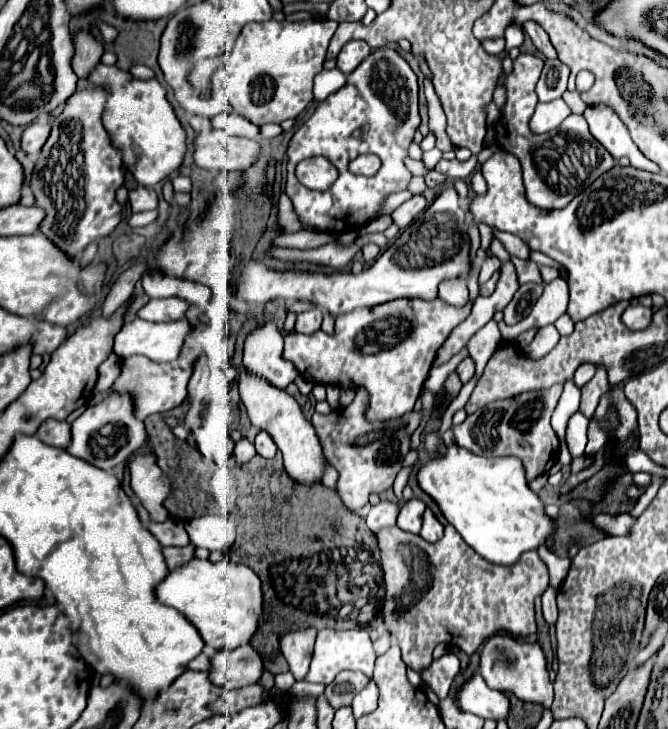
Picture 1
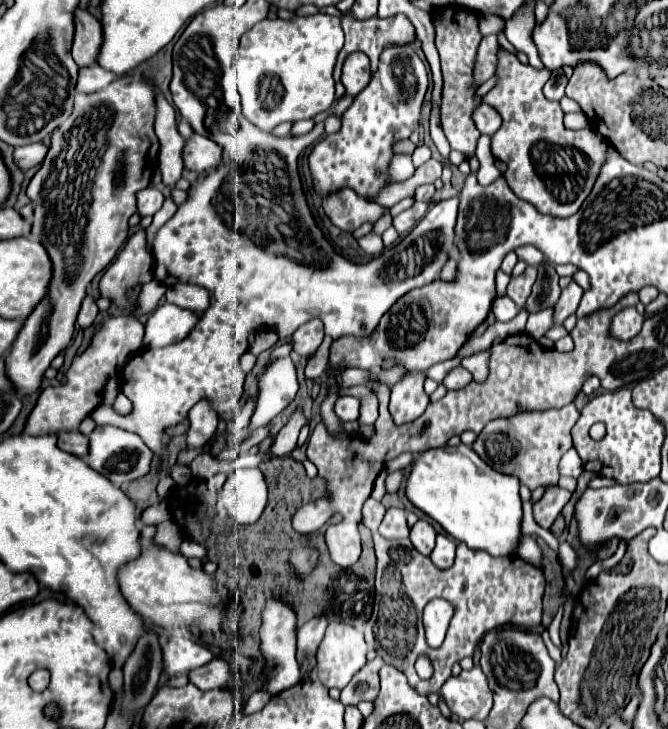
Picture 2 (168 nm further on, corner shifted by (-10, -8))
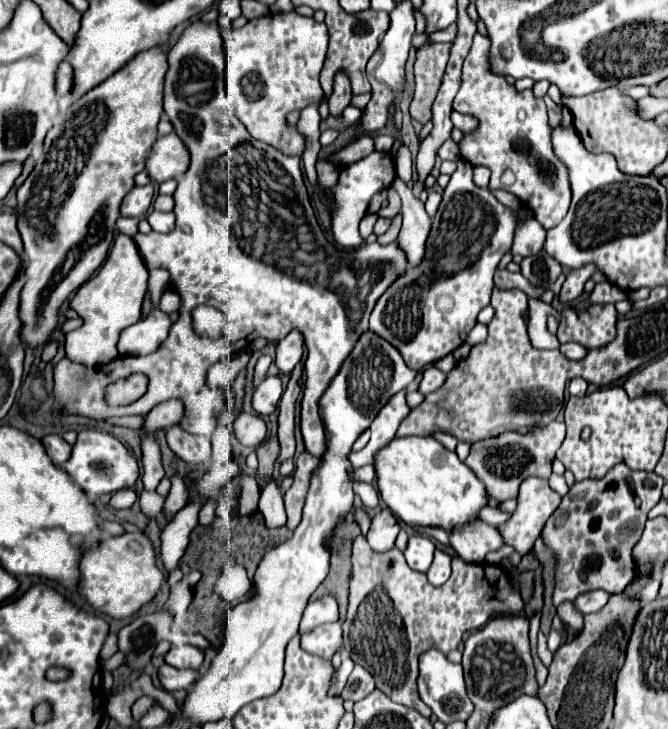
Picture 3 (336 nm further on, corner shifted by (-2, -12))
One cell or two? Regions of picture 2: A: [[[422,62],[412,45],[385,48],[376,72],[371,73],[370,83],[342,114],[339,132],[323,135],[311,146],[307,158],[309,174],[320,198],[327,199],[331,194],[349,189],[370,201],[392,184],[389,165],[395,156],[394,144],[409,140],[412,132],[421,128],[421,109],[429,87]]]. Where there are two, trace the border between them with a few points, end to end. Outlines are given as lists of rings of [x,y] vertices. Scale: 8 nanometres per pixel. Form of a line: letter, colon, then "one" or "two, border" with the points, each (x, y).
A: one

